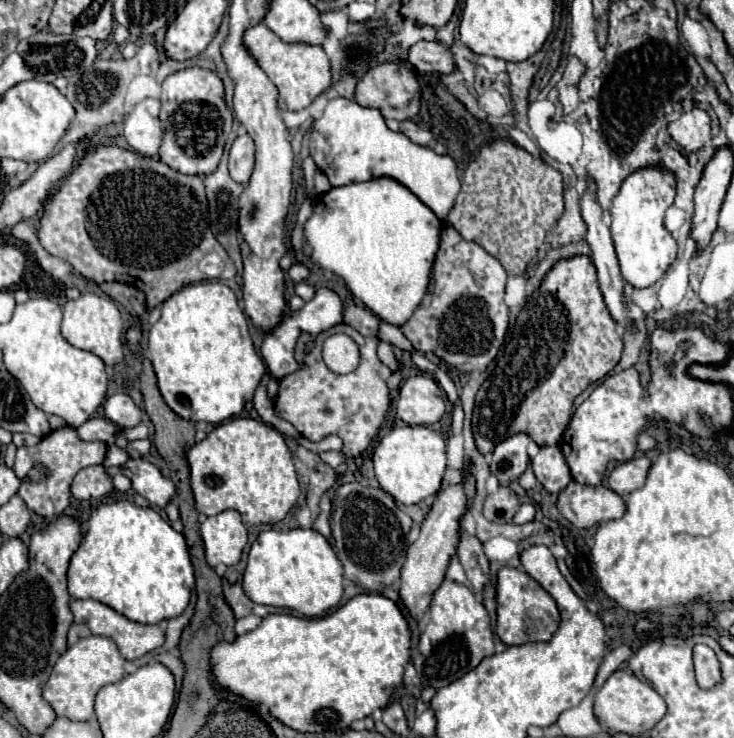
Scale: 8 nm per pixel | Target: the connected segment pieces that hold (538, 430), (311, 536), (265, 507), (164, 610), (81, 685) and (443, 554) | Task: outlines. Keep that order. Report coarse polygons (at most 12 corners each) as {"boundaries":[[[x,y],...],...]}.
{"boundaries":[[[558,261],[476,395],[482,455],[558,445],[620,361],[592,261]],[[314,529],[264,531],[244,591],[322,617],[342,599],[342,563]],[[224,421],[188,451],[196,509],[274,525],[300,495],[284,435]],[[100,505],[68,593],[136,623],[186,609],[188,545],[154,509]],[[110,637],[68,647],[44,687],[58,717],[88,721],[124,677]],[[474,479],[442,489],[408,547],[400,599],[420,621],[456,555]]]}

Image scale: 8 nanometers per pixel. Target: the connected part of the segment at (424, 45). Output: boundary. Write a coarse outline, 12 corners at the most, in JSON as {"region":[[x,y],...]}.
{"region":[[418,41],[408,61],[420,73],[452,73],[440,41]]}

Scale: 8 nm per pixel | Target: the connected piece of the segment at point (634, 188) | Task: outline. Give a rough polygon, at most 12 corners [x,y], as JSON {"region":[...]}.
{"region":[[646,167],[612,199],[626,283],[654,285],[676,261],[664,229],[670,171]]}

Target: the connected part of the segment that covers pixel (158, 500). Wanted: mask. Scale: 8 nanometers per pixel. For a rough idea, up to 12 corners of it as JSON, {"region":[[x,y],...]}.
{"region":[[130,459],[124,475],[150,503],[164,509],[176,485],[152,463]]}

